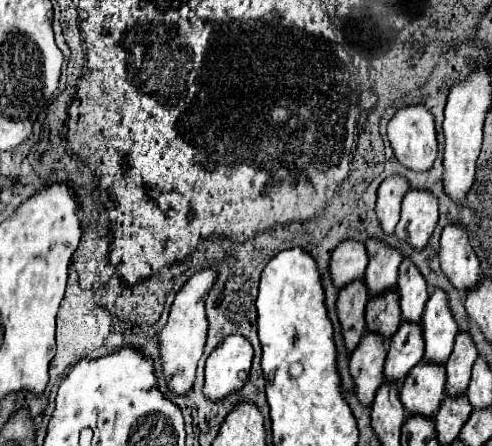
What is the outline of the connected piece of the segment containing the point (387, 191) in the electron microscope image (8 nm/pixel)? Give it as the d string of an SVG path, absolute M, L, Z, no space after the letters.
M401 175L387 177L377 191L377 217L385 229L385 233L393 233L395 225L399 221L399 209L401 199L407 193L409 183Z

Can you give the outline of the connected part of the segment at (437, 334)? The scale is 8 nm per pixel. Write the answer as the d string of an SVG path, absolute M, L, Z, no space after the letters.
M435 289L425 305L423 335L425 335L425 361L445 363L451 355L457 335L457 323L449 309L449 299L443 289Z

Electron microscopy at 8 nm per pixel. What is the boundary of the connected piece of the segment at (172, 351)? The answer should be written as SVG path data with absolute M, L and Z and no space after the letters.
M209 267L203 269L199 273L195 273L177 293L173 305L171 305L171 313L169 313L169 321L163 327L163 331L159 333L161 337L161 359L163 359L163 369L165 369L165 377L167 377L167 385L171 391L175 393L187 393L193 385L195 379L195 367L197 361L203 355L205 349L205 339L207 339L207 317L205 317L205 297L209 293L209 289L213 287L213 283L217 281L217 267Z

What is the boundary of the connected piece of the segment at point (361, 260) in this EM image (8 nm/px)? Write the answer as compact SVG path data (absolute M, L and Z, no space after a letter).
M353 239L341 241L335 247L329 263L329 271L337 287L343 287L349 281L363 277L365 267L367 267L367 249L361 241L353 241Z

